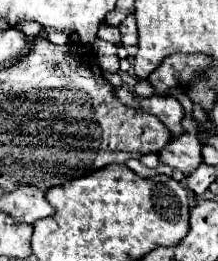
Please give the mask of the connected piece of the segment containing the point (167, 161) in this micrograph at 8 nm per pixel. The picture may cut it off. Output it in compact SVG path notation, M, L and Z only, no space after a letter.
M174 89L172 91L172 97L176 97L178 101L182 101L182 107L186 109L186 119L182 121L182 125L184 125L184 129L188 133L182 135L182 137L178 137L178 139L172 139L172 143L168 143L160 151L160 161L164 165L170 165L170 167L182 171L184 177L188 177L202 163L202 153L200 153L202 151L202 145L196 139L196 119L190 113L192 111L190 97L182 89Z

